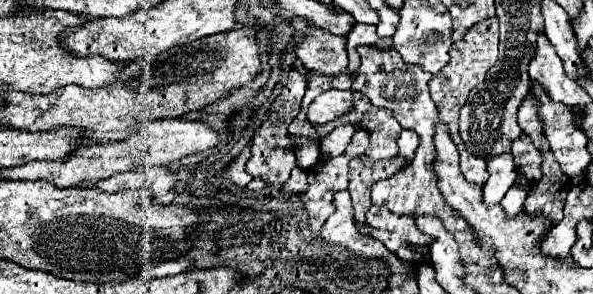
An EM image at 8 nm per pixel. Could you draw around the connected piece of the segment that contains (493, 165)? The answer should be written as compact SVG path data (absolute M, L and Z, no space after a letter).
M499 154L489 158L489 180L485 182L485 200L487 204L497 204L505 196L505 192L515 184L515 168L511 164L511 154Z

